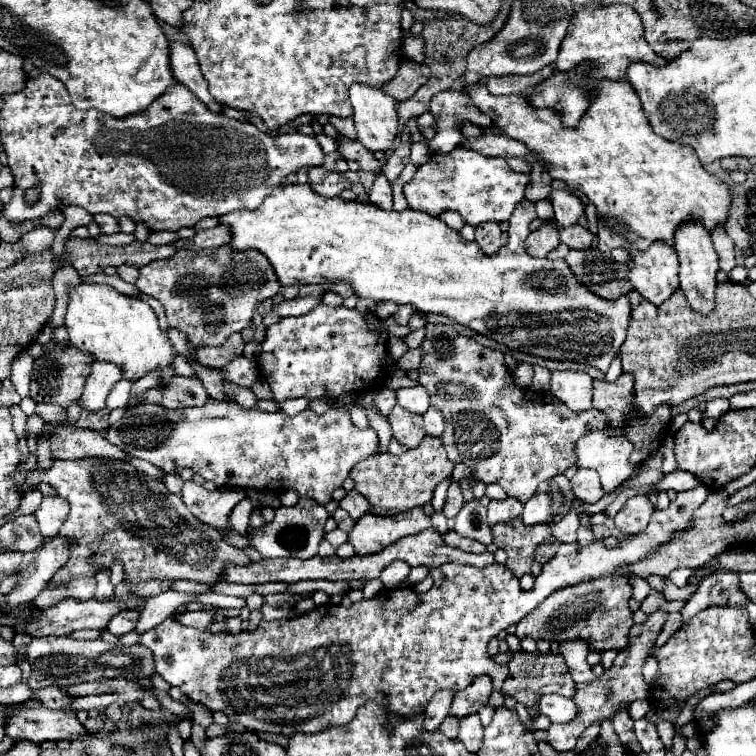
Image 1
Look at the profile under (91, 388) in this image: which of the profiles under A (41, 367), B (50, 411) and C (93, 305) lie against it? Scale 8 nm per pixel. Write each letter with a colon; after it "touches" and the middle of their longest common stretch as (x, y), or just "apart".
A: touches (86, 379)
B: apart
C: touches (115, 363)

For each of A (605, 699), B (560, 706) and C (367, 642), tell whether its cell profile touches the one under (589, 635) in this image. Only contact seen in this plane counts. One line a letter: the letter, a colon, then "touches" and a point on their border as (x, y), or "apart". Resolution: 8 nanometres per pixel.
A: touches (575, 638)
B: apart
C: touches (557, 590)

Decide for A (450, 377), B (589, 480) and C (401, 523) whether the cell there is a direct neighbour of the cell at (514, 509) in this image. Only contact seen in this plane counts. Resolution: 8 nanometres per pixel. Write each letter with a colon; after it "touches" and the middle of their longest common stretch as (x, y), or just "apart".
A: touches (516, 498)
B: apart
C: apart

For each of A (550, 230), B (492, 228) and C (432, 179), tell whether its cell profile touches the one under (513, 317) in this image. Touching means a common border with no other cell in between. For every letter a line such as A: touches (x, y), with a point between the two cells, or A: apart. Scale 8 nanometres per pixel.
A: touches (528, 252)
B: touches (484, 251)
C: touches (423, 211)

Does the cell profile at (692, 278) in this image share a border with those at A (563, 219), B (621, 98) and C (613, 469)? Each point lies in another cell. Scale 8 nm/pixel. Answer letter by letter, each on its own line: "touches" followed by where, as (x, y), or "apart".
A: apart
B: touches (687, 220)
C: apart

